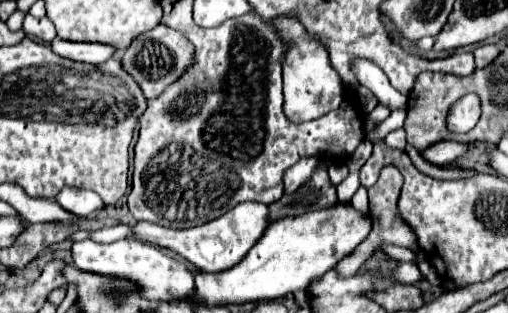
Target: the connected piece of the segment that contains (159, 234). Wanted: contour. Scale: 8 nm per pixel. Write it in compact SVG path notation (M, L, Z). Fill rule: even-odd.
M243 202L243 204L235 206L233 210L229 210L227 214L219 216L217 220L207 222L203 226L187 228L187 230L171 230L171 228L163 228L163 226L149 224L149 222L137 222L135 226L127 226L127 224L119 222L115 226L107 226L103 230L89 232L89 238L93 242L113 242L113 240L135 236L141 242L177 252L179 256L183 256L187 262L201 268L203 272L221 272L225 268L235 266L243 258L243 254L249 252L249 248L263 234L265 226L267 226L267 206L259 204L259 202Z

